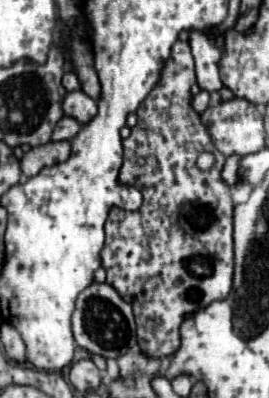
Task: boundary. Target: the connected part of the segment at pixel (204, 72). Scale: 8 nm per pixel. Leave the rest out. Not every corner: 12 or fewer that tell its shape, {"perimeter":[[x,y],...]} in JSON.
{"perimeter":[[190,32],[196,78],[206,92],[224,86],[212,36]]}

